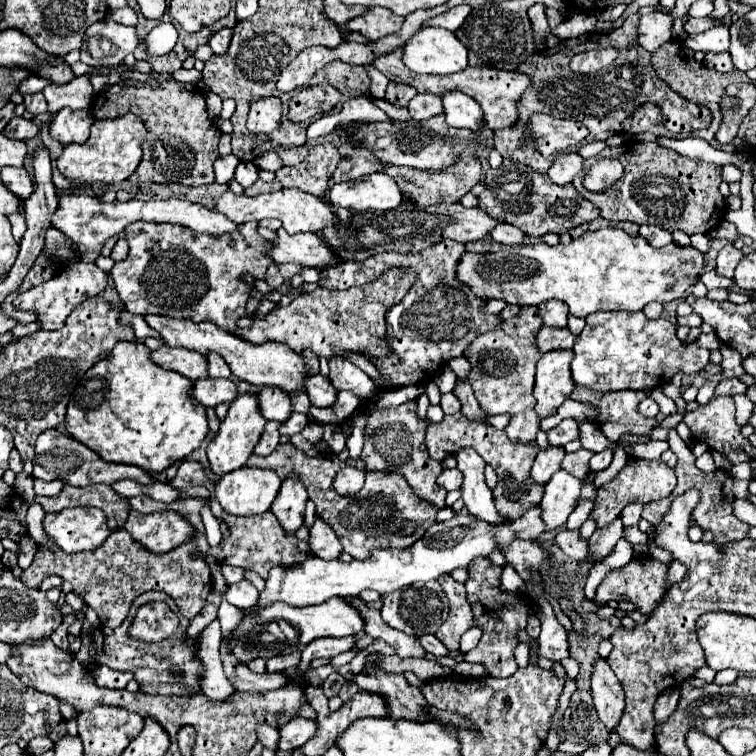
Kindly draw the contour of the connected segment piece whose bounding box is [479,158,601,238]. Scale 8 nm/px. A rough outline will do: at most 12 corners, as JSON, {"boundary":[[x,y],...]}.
{"boundary":[[507,158],[479,208],[533,238],[593,222],[573,184]]}

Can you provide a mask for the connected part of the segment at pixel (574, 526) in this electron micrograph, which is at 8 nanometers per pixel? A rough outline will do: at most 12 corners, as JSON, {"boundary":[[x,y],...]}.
{"boundary":[[577,504],[567,518],[567,530],[579,530],[589,518],[591,504]]}

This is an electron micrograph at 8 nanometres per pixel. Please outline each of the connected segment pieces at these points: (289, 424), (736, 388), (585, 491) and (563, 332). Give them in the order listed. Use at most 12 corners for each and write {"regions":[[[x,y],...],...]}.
{"regions":[[[293,412],[279,432],[285,436],[299,434],[309,422],[305,414]],[[733,377],[721,381],[714,396],[745,394],[747,386]],[[591,472],[583,482],[579,502],[595,500],[599,488],[595,486],[597,472]],[[543,326],[537,344],[541,352],[573,348],[577,336],[569,328]]]}

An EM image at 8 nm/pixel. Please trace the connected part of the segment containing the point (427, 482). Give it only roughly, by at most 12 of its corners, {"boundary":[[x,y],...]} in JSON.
{"boundary":[[417,400],[359,406],[365,470],[399,472],[419,498],[445,508],[443,464],[423,442]]}

